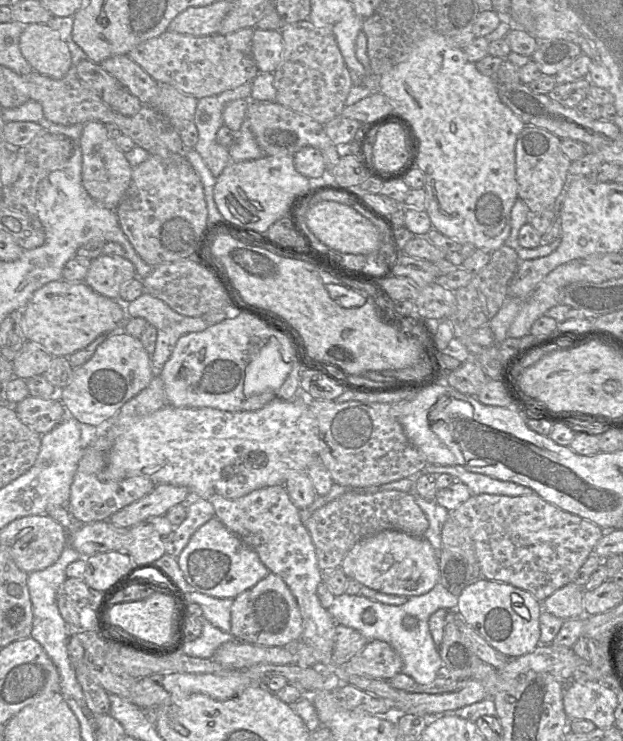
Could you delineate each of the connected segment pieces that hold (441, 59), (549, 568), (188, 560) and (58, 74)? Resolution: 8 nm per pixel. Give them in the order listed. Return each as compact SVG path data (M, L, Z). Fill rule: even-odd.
M435 33L429 34L420 40L406 60L380 75L379 92L389 99L395 112L401 114L412 124L418 136L420 150L416 166L422 171L425 177L423 189L426 192L426 212L431 220L432 228L462 245L470 243L477 249L482 249L488 253L492 253L505 245L505 241L511 233L511 210L518 199L515 146L519 134L526 125L500 100L497 93L497 81L495 77L488 77L481 74L477 70L475 63L471 63L467 60L463 49L455 47L442 35Z
M536 493L526 496L472 495L449 512L449 519L467 529L474 543L481 577L528 591L540 602L564 585L573 582L577 572L605 533L596 524L561 510Z
M215 516L195 531L177 561L195 591L218 598L235 598L270 572L258 553Z
M47 24L25 26L19 48L31 68L52 79L63 78L71 69L71 54L58 31Z

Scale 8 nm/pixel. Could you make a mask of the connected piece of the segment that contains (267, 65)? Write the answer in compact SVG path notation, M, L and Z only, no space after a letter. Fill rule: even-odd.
M254 28L252 55L260 73L274 73L282 62L282 54L281 31Z

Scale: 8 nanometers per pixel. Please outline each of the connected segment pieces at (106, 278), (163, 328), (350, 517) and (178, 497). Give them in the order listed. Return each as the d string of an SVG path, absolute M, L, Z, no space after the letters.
M101 254L91 261L84 282L96 293L117 300L122 287L135 277L136 269L128 259Z
M148 292L124 305L126 305L126 321L127 316L128 319L141 317L157 329L156 346L151 355L154 375L168 361L181 336L201 332L209 326L202 317L181 315Z
M384 490L371 494L348 492L315 510L306 521L322 572L340 567L348 551L364 537L386 529L422 537L428 526L428 519L414 496L400 490Z
M158 484L151 492L117 511L108 520L118 527L131 528L149 517L164 516L170 508L192 497L187 487Z

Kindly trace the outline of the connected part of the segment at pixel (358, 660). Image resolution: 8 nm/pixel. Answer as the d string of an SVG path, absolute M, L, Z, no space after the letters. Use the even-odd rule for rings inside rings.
M371 640L354 657L340 666L348 673L388 681L402 672L403 661L387 642Z

